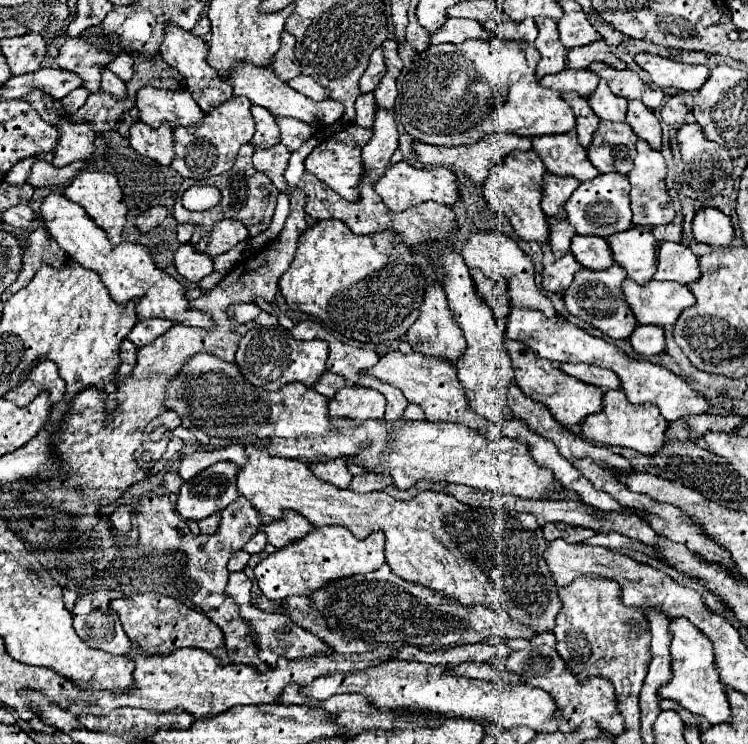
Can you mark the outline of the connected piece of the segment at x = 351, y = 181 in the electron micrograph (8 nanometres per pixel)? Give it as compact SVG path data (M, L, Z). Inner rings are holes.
M348 124L348 128L342 128L328 136L324 142L320 142L304 160L306 172L314 174L318 180L328 184L328 188L336 190L342 198L346 200L356 200L358 198L358 182L362 178L362 164L360 164L360 152L372 138L372 128L360 128L358 124Z

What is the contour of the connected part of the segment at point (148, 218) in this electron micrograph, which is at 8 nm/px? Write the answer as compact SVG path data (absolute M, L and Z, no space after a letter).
M152 206L150 210L146 210L142 216L138 216L136 224L142 232L148 232L152 228L156 228L162 220L166 218L166 208L164 206Z

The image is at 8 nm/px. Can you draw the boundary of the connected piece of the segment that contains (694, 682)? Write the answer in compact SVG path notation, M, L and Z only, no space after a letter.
M672 618L670 632L674 634L672 646L670 646L674 678L666 686L662 686L658 690L660 696L678 702L680 706L690 710L692 714L704 716L710 724L724 724L724 722L728 722L732 718L732 710L730 710L730 704L728 704L726 690L724 690L724 686L720 682L718 668L714 664L712 642L708 640L708 636L704 636L698 628L694 628L684 618Z

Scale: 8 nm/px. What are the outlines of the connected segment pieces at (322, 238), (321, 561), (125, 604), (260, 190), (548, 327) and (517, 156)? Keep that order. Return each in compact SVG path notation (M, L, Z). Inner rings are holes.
M322 220L304 230L298 238L298 248L292 264L280 276L278 288L292 310L320 318L332 332L358 342L398 340L418 318L424 300L426 276L422 262L406 244L394 244L396 232L376 232L372 236L356 236L340 220Z
M312 526L308 536L268 554L254 568L254 578L258 580L264 596L270 600L282 600L286 596L308 596L308 592L318 590L334 578L366 574L380 568L384 564L384 540L376 540L376 536L384 536L384 532L372 532L368 538L358 540L344 526Z
M144 592L128 598L112 600L110 606L118 612L124 632L132 642L142 646L148 654L168 654L176 648L202 648L216 656L220 662L230 662L228 654L224 652L224 634L204 612L188 608L186 604L178 602L172 596L158 594L158 592Z
M250 142L244 144L244 146L240 148L238 156L236 156L234 166L232 166L228 172L222 172L220 176L212 176L212 178L208 178L208 180L202 178L202 180L198 182L198 184L216 186L216 188L220 190L220 202L218 202L214 208L210 208L210 210L204 210L204 212L190 212L190 210L186 210L186 208L182 206L182 194L184 194L184 190L186 190L188 186L192 186L192 184L196 184L196 182L186 178L186 180L180 184L178 198L176 198L176 204L174 204L174 216L176 216L176 220L178 220L178 222L186 222L186 216L190 216L190 222L202 226L198 232L194 232L194 236L192 236L192 240L190 240L192 246L194 246L202 236L206 236L208 232L212 232L214 224L220 222L220 220L224 220L224 218L240 220L248 228L251 238L256 236L256 234L260 234L260 232L264 232L264 230L268 228L268 224L270 224L270 220L272 220L272 214L274 214L274 208L276 208L278 188L272 184L272 180L270 180L264 172L260 172L260 170L254 168L254 164L252 164L252 152L254 152L254 146L252 146Z
M510 308L506 336L526 344L528 348L532 348L532 352L538 358L546 358L550 362L584 362L584 364L592 364L592 366L600 366L600 368L608 368L616 372L622 384L620 388L626 392L632 404L654 404L660 408L662 416L668 422L676 422L678 418L690 416L690 414L704 414L710 408L708 400L700 392L692 390L682 378L672 374L668 368L662 368L658 364L644 362L644 360L632 360L612 342L590 336L586 330L568 322L564 316L546 318L540 310L534 310L534 308L532 310Z
M534 150L512 152L506 160L502 160L492 168L488 180L484 182L484 198L488 206L498 214L504 214L510 220L516 236L526 242L546 244L550 236L548 218L540 208L540 196L542 196L540 188L542 188L544 174L546 174L546 168Z

